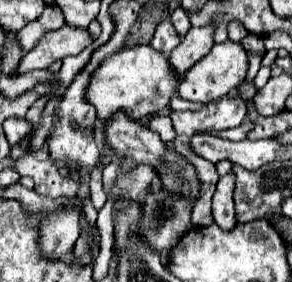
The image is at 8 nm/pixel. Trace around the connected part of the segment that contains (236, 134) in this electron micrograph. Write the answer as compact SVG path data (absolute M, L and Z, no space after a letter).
M245 118L243 123L238 127L223 130L221 132L210 130L206 133L211 134L212 136L219 136L224 139L229 139L231 141L239 141L247 137L248 132L253 128L253 126L253 123L248 118Z

